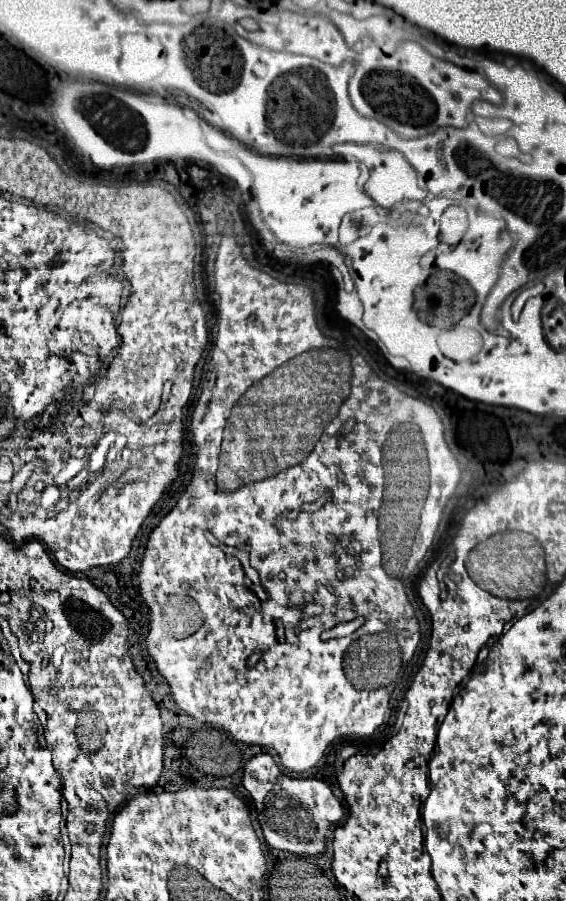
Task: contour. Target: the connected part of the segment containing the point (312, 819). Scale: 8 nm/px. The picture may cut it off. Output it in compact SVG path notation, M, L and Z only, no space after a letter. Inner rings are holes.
M266 752L254 756L242 776L242 786L254 800L264 838L272 848L288 850L300 856L322 854L332 838L332 830L344 820L344 808L330 786L316 778L290 778L282 774L274 758Z

